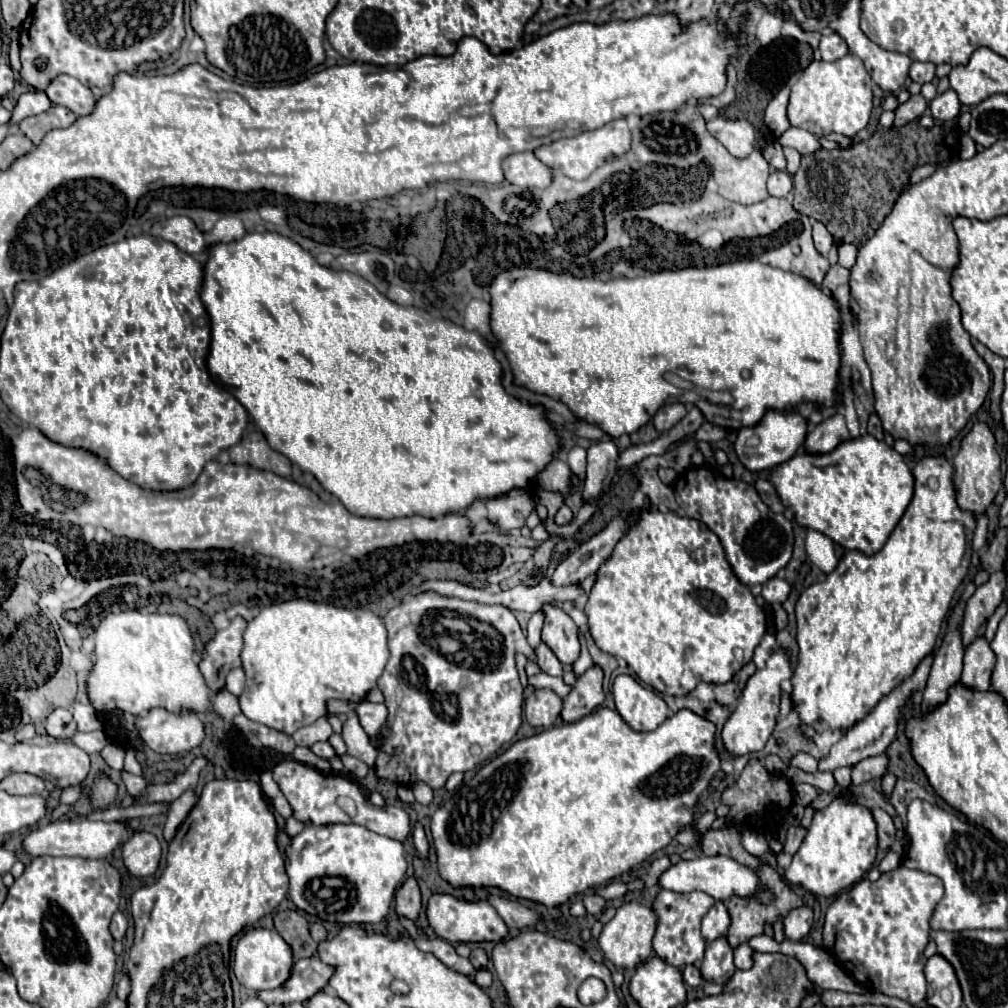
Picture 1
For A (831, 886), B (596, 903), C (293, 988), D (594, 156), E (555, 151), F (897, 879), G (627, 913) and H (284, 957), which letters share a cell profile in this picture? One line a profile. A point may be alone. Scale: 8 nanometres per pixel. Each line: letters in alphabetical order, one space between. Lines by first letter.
A
B
C
D E
F
G
H

